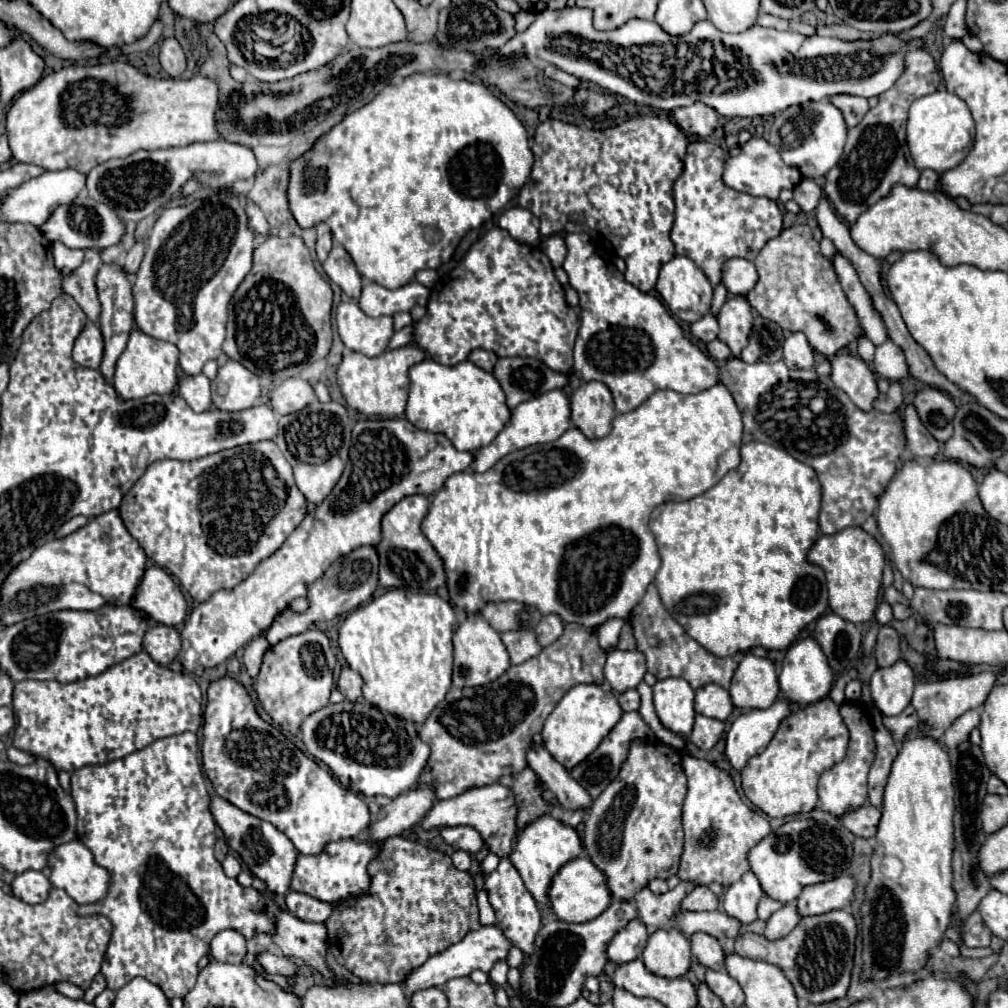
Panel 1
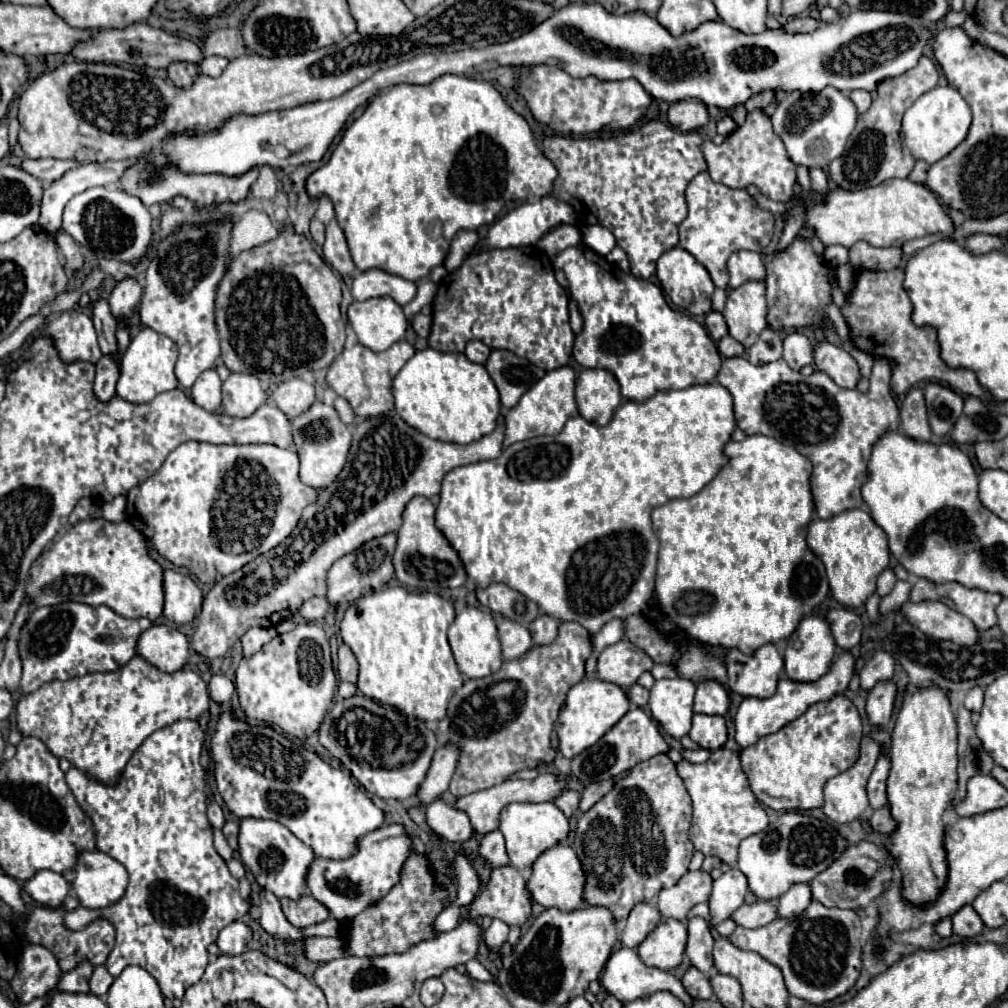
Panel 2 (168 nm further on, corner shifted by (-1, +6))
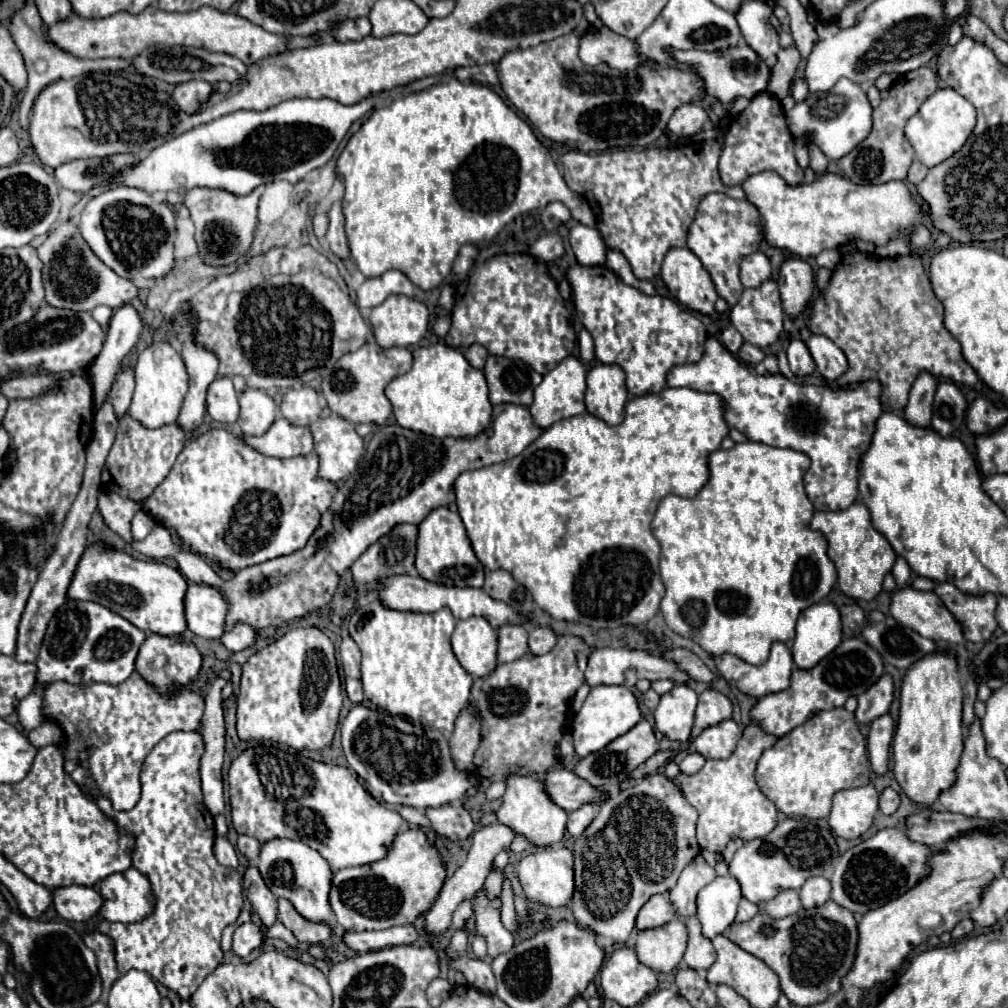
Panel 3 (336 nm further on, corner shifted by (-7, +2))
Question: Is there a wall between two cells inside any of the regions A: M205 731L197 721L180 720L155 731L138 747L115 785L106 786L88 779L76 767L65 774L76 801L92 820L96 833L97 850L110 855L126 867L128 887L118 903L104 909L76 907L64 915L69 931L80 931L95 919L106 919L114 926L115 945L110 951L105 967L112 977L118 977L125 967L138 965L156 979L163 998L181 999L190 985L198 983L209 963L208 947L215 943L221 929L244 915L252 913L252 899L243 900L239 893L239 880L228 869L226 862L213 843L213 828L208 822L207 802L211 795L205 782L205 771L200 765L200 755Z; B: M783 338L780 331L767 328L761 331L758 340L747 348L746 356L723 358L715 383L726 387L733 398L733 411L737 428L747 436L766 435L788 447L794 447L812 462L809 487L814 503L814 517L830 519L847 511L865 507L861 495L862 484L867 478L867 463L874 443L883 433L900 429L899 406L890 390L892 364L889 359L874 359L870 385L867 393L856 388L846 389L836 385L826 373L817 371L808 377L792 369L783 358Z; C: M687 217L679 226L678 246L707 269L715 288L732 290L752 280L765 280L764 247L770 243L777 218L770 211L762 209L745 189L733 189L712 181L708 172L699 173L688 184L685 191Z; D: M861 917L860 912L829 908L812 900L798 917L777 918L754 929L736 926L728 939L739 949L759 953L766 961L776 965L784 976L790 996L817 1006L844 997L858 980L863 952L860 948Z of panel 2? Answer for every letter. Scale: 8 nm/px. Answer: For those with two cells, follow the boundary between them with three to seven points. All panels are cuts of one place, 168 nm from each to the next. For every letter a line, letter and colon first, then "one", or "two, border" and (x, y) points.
A: one
B: two, border (745, 357), (753, 363), (764, 363), (782, 358)
C: two, border (763, 253), (741, 249), (736, 250), (727, 259), (728, 289)
D: one

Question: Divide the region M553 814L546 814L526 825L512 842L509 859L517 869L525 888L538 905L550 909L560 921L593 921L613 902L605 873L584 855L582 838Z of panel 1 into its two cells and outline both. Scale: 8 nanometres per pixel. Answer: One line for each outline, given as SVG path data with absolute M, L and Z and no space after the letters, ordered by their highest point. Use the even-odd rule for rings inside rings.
M546 814L526 825L512 842L509 859L525 882L527 891L543 909L550 909L549 889L559 869L571 859L584 855L582 838L577 833L575 828L561 823L557 816Z
M586 855L571 859L559 869L550 885L549 899L550 910L560 921L576 923L593 921L615 900L610 896L605 873Z

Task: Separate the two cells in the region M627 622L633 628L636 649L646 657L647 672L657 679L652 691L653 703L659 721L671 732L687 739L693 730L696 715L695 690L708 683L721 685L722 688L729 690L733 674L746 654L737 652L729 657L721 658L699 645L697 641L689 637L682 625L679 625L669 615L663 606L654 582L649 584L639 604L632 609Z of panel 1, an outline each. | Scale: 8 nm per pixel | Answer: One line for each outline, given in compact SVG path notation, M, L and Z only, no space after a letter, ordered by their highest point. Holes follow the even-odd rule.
M654 582L649 584L639 604L632 609L627 622L633 628L636 649L646 657L647 672L655 676L657 680L682 677L694 690L708 683L721 685L722 688L729 690L733 674L746 655L744 652L737 652L729 657L721 658L699 645L697 641L689 637L682 625L669 615Z
M667 677L657 680L652 691L655 711L661 724L687 739L693 730L696 715L695 690L682 677Z

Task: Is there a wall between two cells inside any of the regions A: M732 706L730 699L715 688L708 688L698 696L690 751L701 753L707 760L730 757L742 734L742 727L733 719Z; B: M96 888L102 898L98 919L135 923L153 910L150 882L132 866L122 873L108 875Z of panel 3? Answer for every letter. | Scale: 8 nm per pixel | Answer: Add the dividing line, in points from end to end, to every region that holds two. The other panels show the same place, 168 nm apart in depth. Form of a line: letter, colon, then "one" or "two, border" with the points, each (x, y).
A: two, border (732, 718), (730, 717), (706, 726), (691, 740)
B: one

